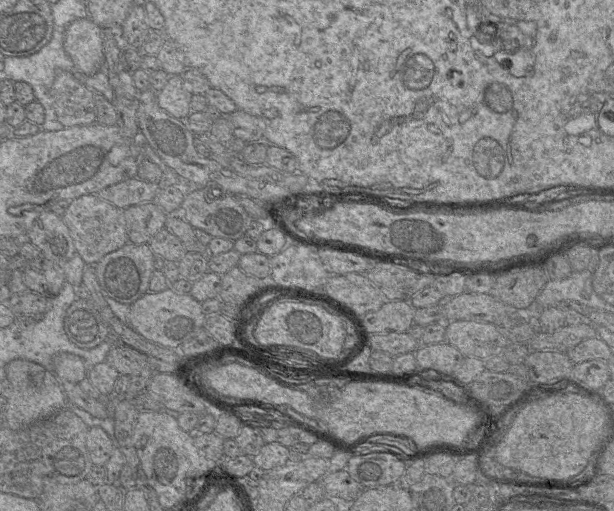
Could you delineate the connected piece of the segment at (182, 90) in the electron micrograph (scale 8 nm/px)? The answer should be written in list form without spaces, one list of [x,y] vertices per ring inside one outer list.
[[[172,75],[164,88],[156,94],[159,107],[171,116],[183,120],[190,113],[193,94],[185,88],[181,75]]]

